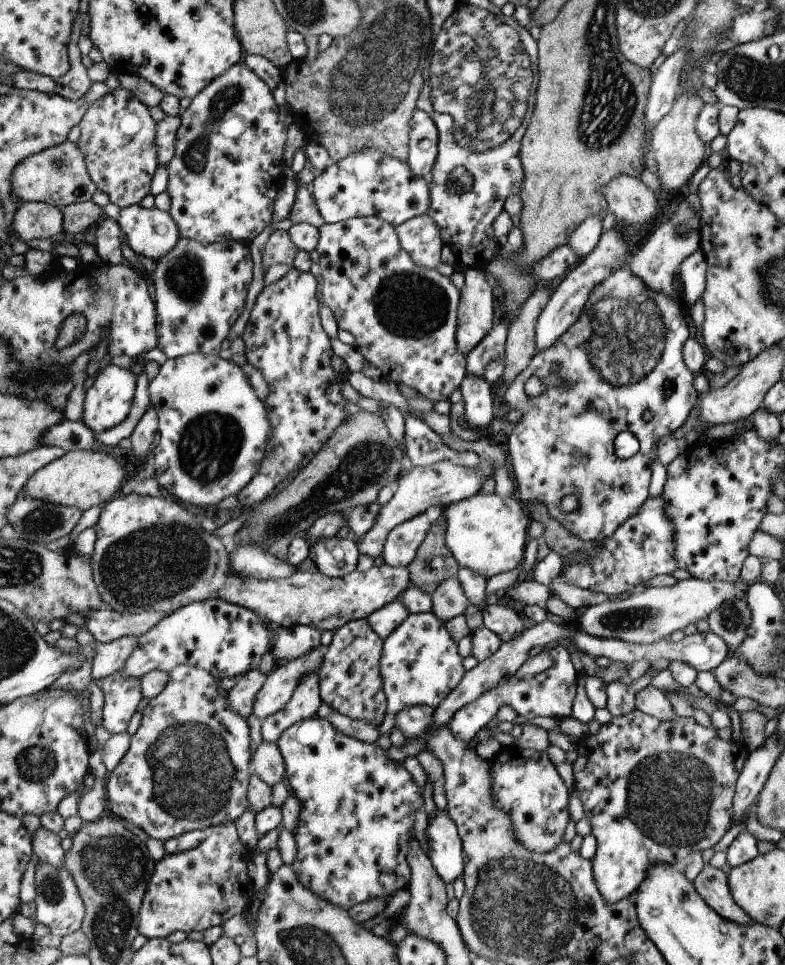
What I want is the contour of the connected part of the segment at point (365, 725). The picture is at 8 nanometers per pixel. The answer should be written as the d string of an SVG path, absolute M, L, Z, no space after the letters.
M322 702L322 705L319 706L316 716L326 719L342 734L361 739L362 742L374 744L379 737L379 727L371 726L369 722L363 722L363 720L347 718L346 715L339 714L338 711L335 711L333 707L328 706L325 702Z

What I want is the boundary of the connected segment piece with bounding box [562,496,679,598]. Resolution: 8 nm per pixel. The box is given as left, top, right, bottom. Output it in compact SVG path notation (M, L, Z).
M645 498L645 502L633 516L629 516L615 528L610 538L597 544L597 554L582 553L587 561L584 564L570 564L563 571L564 582L590 592L601 592L609 598L616 598L623 592L631 591L637 584L647 582L649 578L670 575L676 568L673 548L675 534L671 518L663 514L663 498Z

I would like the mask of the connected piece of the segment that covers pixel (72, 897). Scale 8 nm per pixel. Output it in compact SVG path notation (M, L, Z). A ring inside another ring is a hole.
M42 862L36 868L35 921L47 926L53 935L66 936L82 929L86 918L86 905L79 893L75 880L66 866L57 868L53 864Z

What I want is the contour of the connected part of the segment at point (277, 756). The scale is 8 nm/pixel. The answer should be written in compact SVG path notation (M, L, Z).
M263 741L258 746L254 753L252 771L270 786L285 781L285 760L277 743Z

